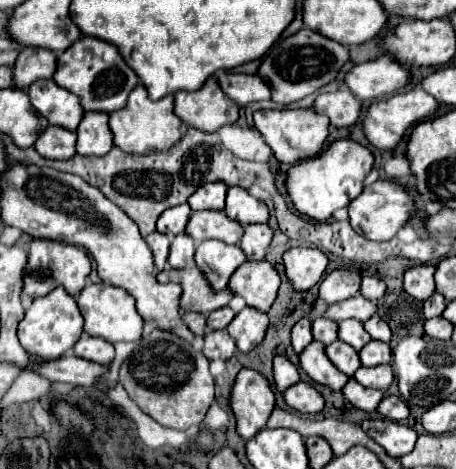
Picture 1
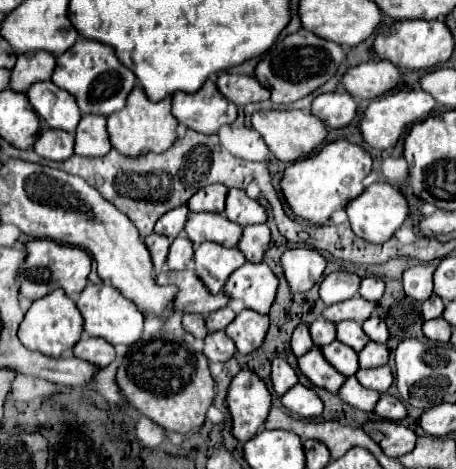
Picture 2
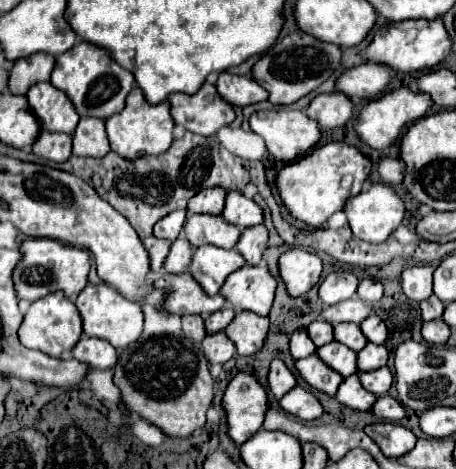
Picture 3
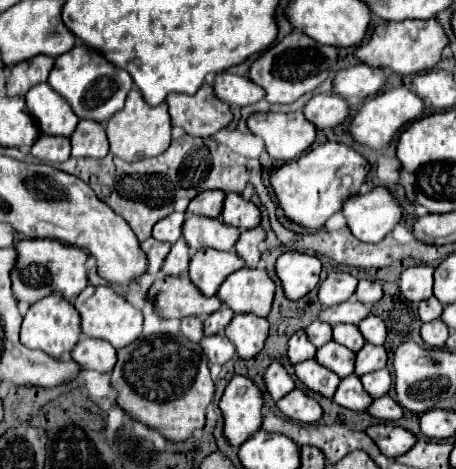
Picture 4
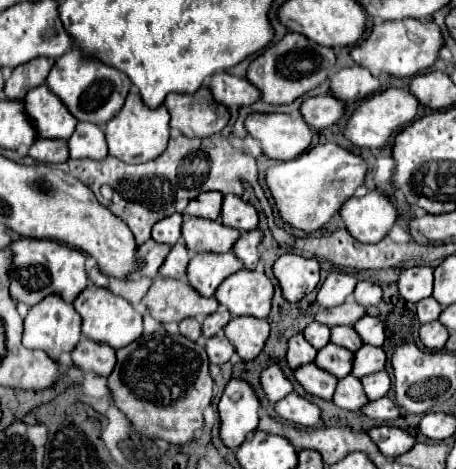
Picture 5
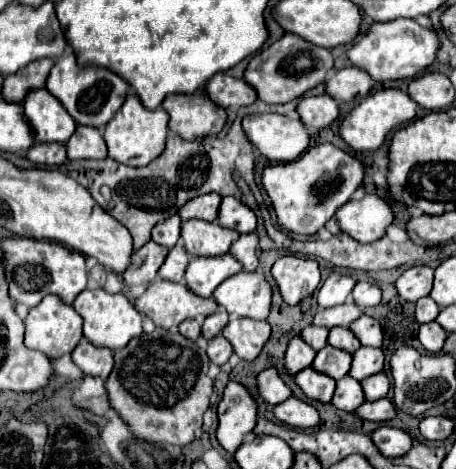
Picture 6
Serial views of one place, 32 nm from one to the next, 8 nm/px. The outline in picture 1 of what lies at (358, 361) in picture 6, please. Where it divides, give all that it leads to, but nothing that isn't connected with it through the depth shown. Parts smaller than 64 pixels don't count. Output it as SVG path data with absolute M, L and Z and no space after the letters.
M368 342L360 352L360 362L362 366L370 368L370 366L380 366L380 364L388 364L392 358L392 350L386 342Z

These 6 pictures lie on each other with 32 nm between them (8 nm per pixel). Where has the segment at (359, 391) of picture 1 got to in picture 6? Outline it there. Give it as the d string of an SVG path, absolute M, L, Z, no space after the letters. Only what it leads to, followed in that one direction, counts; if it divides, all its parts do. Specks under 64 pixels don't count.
M344 376L342 380L336 382L336 392L334 392L332 404L338 410L354 412L362 402L364 402L364 392L362 392L362 386L360 386L358 380Z

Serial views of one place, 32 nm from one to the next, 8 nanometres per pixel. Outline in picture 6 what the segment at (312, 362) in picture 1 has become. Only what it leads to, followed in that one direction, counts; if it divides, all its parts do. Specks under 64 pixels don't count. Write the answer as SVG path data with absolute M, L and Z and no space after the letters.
M306 368L302 372L296 374L294 382L302 388L302 392L310 398L310 400L318 400L318 402L330 402L332 394L334 394L334 386L336 382L312 368Z

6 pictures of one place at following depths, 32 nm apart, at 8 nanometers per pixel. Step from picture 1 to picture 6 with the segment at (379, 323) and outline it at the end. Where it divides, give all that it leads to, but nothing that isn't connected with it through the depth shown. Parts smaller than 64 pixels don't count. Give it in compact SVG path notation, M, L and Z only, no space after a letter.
M360 316L348 328L360 340L362 346L374 346L374 348L382 346L382 328L380 328L378 320L374 320L370 316Z

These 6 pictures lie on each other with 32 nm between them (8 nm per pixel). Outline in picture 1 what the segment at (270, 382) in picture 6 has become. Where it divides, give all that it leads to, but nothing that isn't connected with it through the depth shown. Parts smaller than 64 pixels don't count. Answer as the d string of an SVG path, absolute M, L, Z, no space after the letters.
M276 356L274 358L274 384L280 392L290 388L300 380L296 366L286 358L286 356Z

